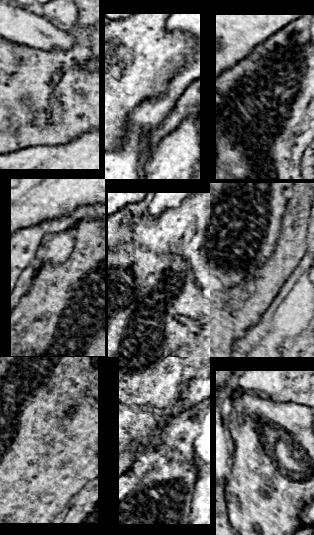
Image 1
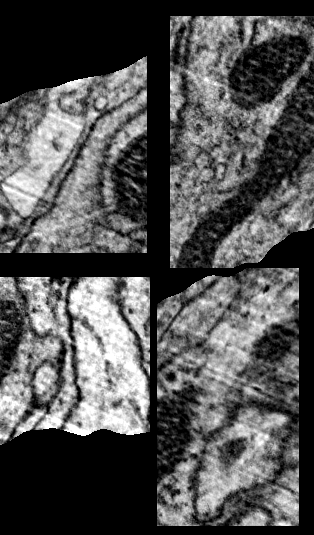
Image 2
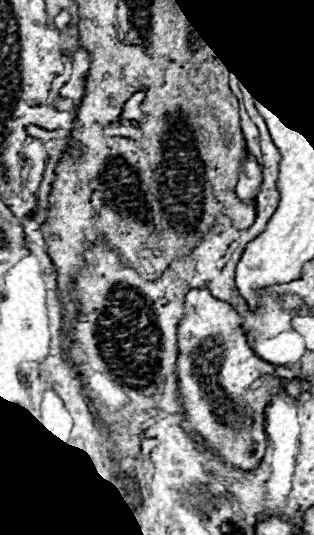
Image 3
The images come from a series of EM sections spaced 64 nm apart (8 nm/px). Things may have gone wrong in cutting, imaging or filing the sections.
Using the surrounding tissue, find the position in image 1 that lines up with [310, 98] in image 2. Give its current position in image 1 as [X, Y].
[98, 313]

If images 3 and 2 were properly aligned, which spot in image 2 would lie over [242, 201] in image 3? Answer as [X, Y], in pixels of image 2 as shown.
[42, 371]

